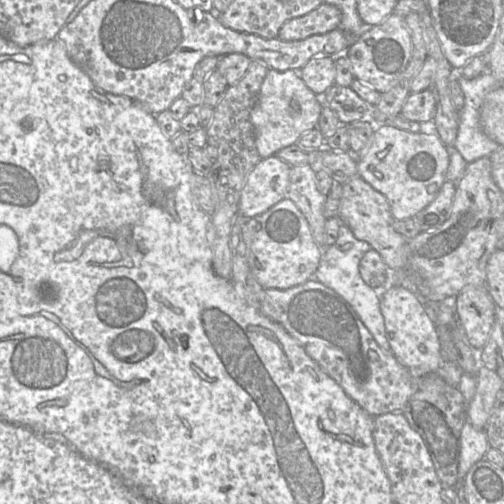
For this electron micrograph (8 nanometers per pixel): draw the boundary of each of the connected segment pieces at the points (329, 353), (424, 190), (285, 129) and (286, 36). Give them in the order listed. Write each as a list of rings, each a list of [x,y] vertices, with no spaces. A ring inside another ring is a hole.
[[[311,278],[304,284],[285,289],[264,289],[260,312],[281,325],[304,348],[320,368],[370,416],[401,412],[417,389],[422,376],[401,365],[392,353],[385,352],[374,340],[351,305],[331,288]]]
[[[375,124],[371,141],[362,156],[358,156],[358,176],[387,199],[395,220],[411,219],[437,196],[449,165],[448,148],[436,133],[412,133],[387,124]]]
[[[268,69],[261,84],[256,104],[251,111],[255,144],[261,159],[297,144],[301,135],[317,127],[323,100],[305,85],[298,71]]]
[[[322,3],[311,12],[286,21],[277,38],[283,41],[303,40],[316,34],[325,34],[338,29],[342,13],[338,7]]]

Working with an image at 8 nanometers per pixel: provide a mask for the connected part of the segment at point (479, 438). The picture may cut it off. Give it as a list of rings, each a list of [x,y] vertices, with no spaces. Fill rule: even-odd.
[[[466,421],[460,436],[458,479],[456,485],[453,486],[455,491],[460,485],[464,485],[465,477],[470,468],[478,461],[485,459],[490,448],[485,429],[477,429]]]

